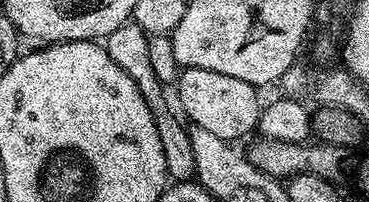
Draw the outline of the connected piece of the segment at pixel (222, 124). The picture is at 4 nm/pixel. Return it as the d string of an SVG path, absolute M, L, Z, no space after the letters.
M186 67L176 82L178 103L182 111L191 120L193 126L208 129L216 137L227 141L239 141L251 130L257 128L260 114L260 91L240 77L228 73L212 73L212 69Z

